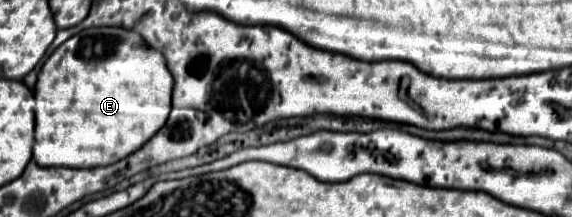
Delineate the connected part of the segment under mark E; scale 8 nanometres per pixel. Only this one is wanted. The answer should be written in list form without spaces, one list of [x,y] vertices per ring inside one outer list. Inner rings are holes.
[[[101,26],[101,28],[89,28],[83,30],[79,34],[75,34],[73,38],[69,38],[67,42],[63,42],[41,66],[39,72],[39,80],[35,84],[35,146],[33,146],[33,160],[39,166],[69,166],[69,168],[95,168],[95,166],[109,166],[113,162],[123,160],[125,156],[129,156],[131,152],[139,150],[149,138],[153,138],[167,122],[169,112],[171,112],[171,92],[173,92],[173,76],[167,70],[165,58],[157,52],[151,50],[143,44],[141,36],[135,34],[133,30],[127,28],[119,28],[119,26]]]

